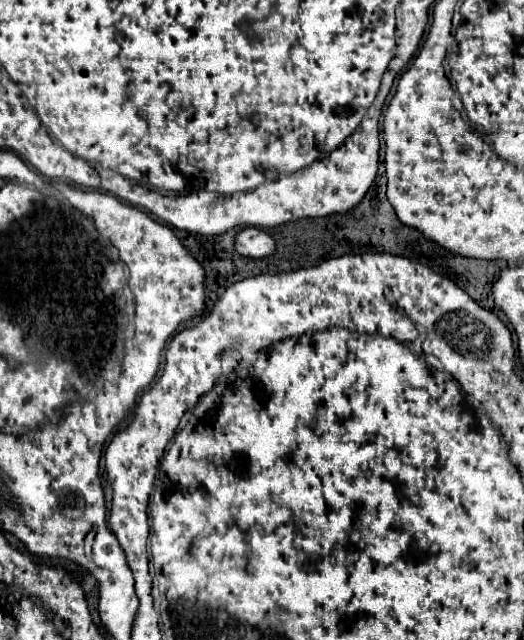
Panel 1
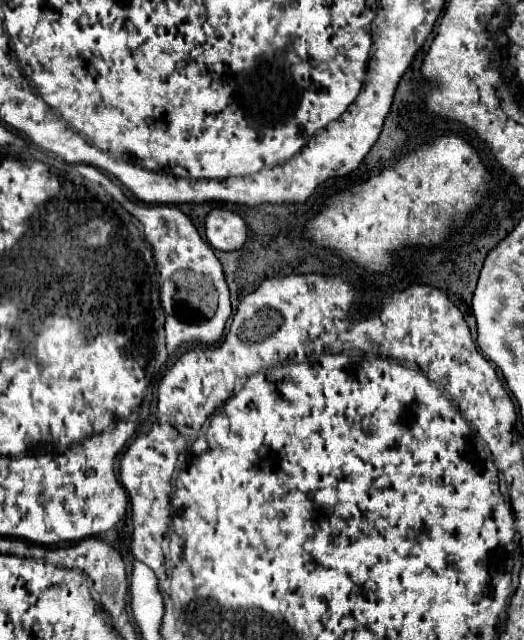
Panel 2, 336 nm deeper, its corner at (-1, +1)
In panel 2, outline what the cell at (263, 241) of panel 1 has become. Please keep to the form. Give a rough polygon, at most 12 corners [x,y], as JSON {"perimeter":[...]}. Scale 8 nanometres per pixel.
{"perimeter":[[222,206],[208,212],[210,246],[232,252],[246,242],[248,228]]}

